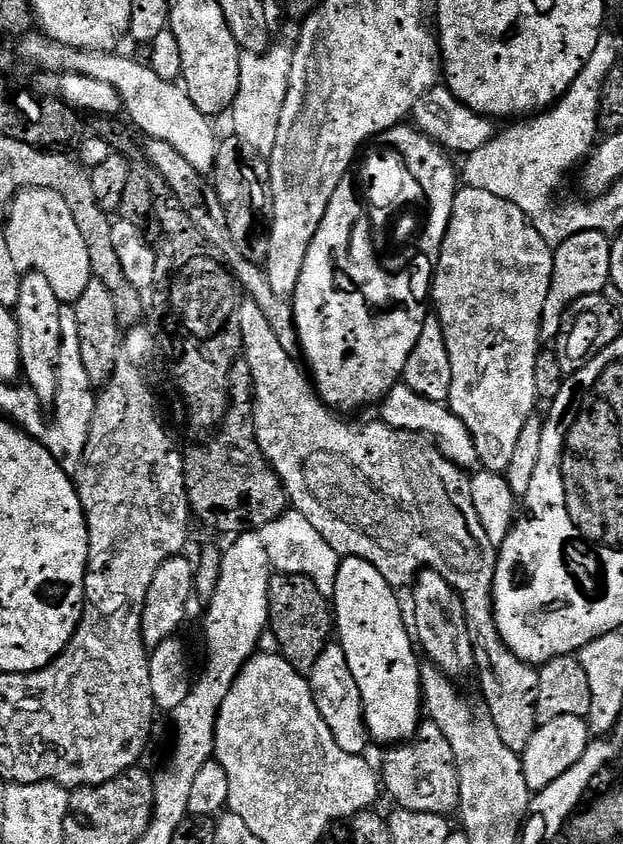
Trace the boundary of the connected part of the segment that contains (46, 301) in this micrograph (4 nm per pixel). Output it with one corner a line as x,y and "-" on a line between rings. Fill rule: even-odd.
25,272
20,277
20,289
14,305
14,317
18,328
18,348
20,350
20,371
27,387
40,399
41,405
48,406
56,399
58,378
56,369
62,347
60,332
60,308
62,302
50,290
50,282
37,272

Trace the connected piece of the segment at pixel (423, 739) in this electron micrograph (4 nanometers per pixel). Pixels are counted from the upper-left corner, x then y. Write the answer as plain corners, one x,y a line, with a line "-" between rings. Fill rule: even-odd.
431,722
421,723
416,729
416,735
407,742
397,746
388,746
383,749
378,763
378,772
382,777
382,788
385,793
392,795
393,805
396,808
418,811
422,814
436,814
451,817
460,807
460,787
456,765
452,759
449,744
442,738
442,734

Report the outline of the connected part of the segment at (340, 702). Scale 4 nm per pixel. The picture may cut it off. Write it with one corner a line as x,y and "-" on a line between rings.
330,642
318,654
318,662
314,662
310,673
312,685
312,697
318,706
318,714
322,714
322,722
330,726
330,734
334,734
334,742
346,750
346,754
364,756
367,753
370,737
368,727
364,721
364,707
358,690
358,684
354,682
354,674
350,674
350,668
344,657
338,642

